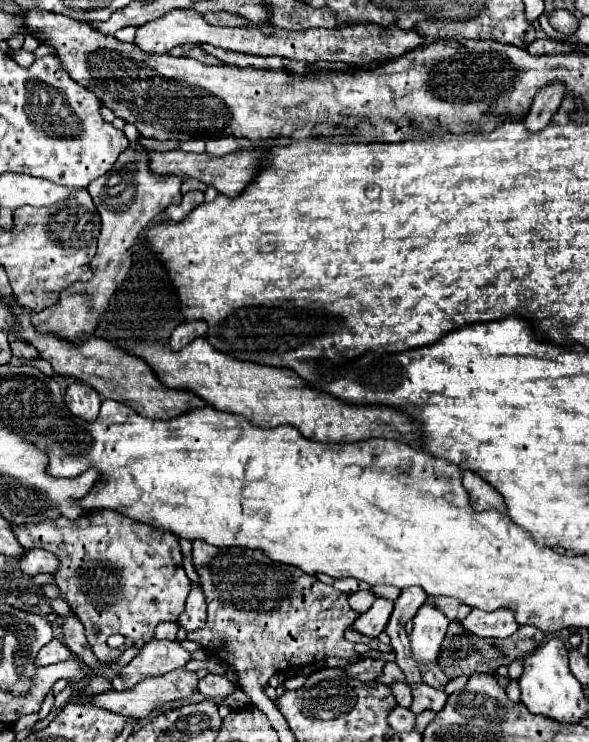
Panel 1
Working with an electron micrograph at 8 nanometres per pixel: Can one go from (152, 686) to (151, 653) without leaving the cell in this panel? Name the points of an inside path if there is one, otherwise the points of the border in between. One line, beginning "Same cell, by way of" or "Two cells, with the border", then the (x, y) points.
Two cells, with the border (126, 688), (133, 688), (147, 677), (164, 675), (169, 671), (184, 668)

